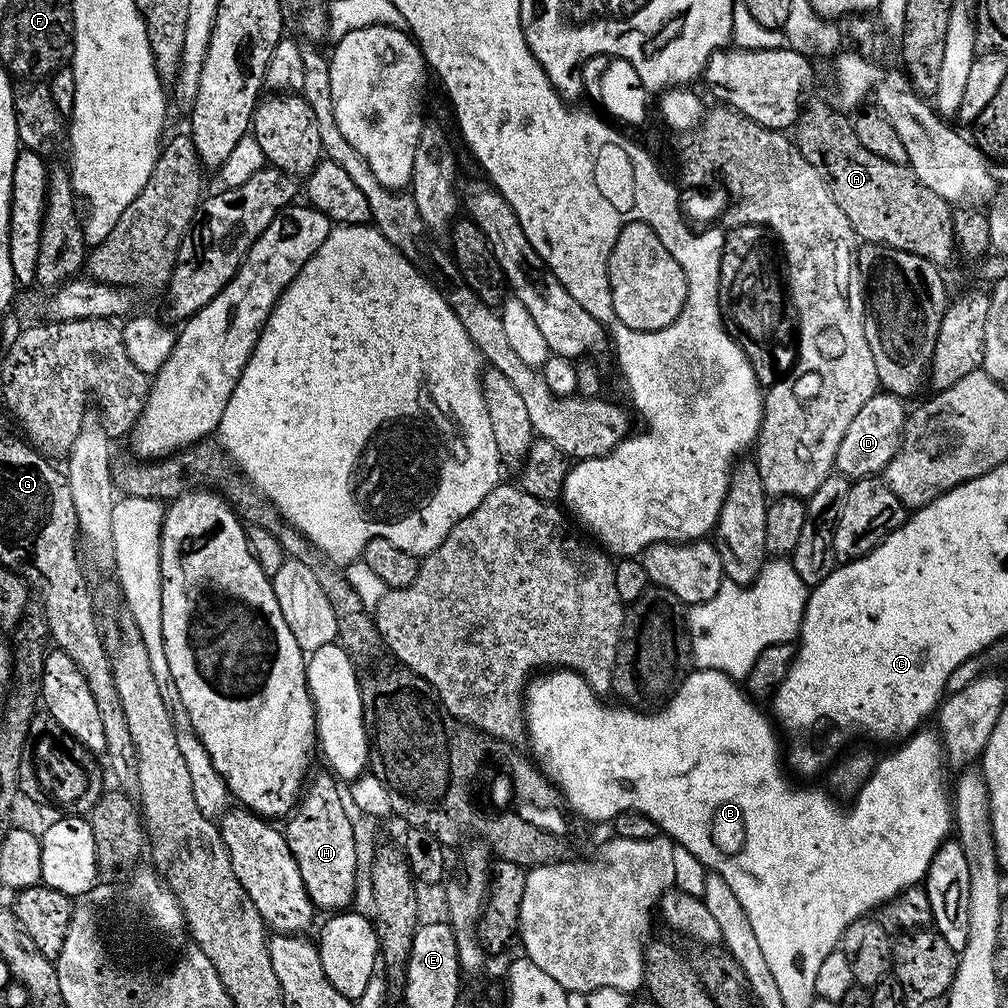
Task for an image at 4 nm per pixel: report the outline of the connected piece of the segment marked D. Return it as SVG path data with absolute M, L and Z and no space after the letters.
M877 391L876 395L854 414L854 422L846 426L846 435L838 446L835 471L845 476L849 482L876 478L888 467L894 454L900 449L900 437L904 434L906 423L905 401L890 392Z

